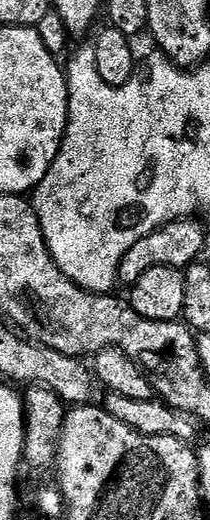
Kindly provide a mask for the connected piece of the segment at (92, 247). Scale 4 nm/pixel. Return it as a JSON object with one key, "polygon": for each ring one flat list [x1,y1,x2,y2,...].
{"polygon":[[94,45,79,46,73,54,74,50,66,59,68,62,65,62,67,130,63,133,63,142,59,145,54,164,33,191,33,205,55,267,80,289,92,294,105,294,116,289,115,277,119,274,123,257,131,249,136,249,140,242,133,234,133,228,125,222,125,198,109,160,113,148,113,130,107,122,107,116,117,110,117,86,105,84,105,80,97,76]]}

